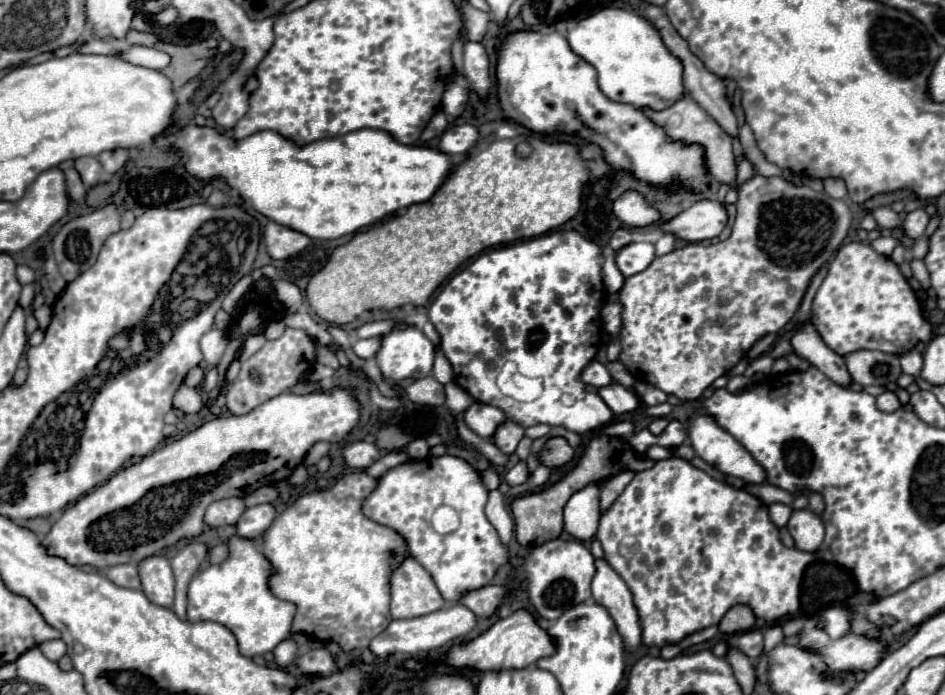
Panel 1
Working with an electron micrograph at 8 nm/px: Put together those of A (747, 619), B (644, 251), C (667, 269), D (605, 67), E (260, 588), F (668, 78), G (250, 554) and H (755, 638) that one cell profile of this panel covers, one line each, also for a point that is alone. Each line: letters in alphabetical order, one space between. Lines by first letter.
A
B
C
D F
E G
H

